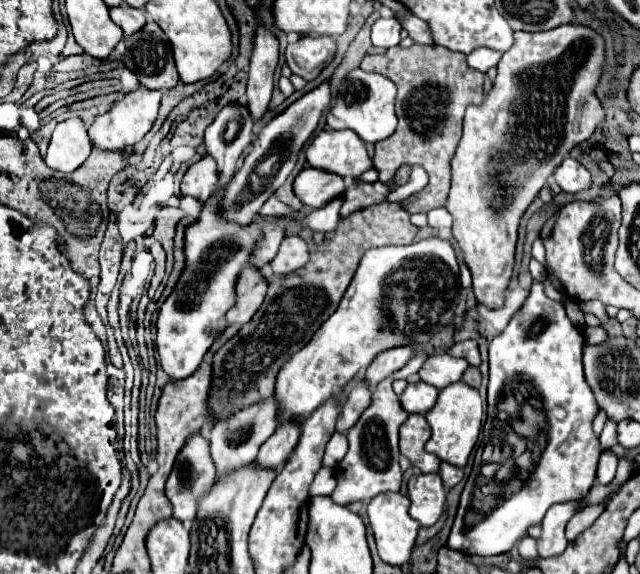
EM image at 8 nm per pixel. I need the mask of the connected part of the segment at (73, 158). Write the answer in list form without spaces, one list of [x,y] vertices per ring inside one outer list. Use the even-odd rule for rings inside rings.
[[[79,118],[63,120],[57,124],[51,136],[45,164],[51,170],[71,174],[87,160],[87,156],[91,154],[91,148],[93,144],[87,136],[85,124]]]

